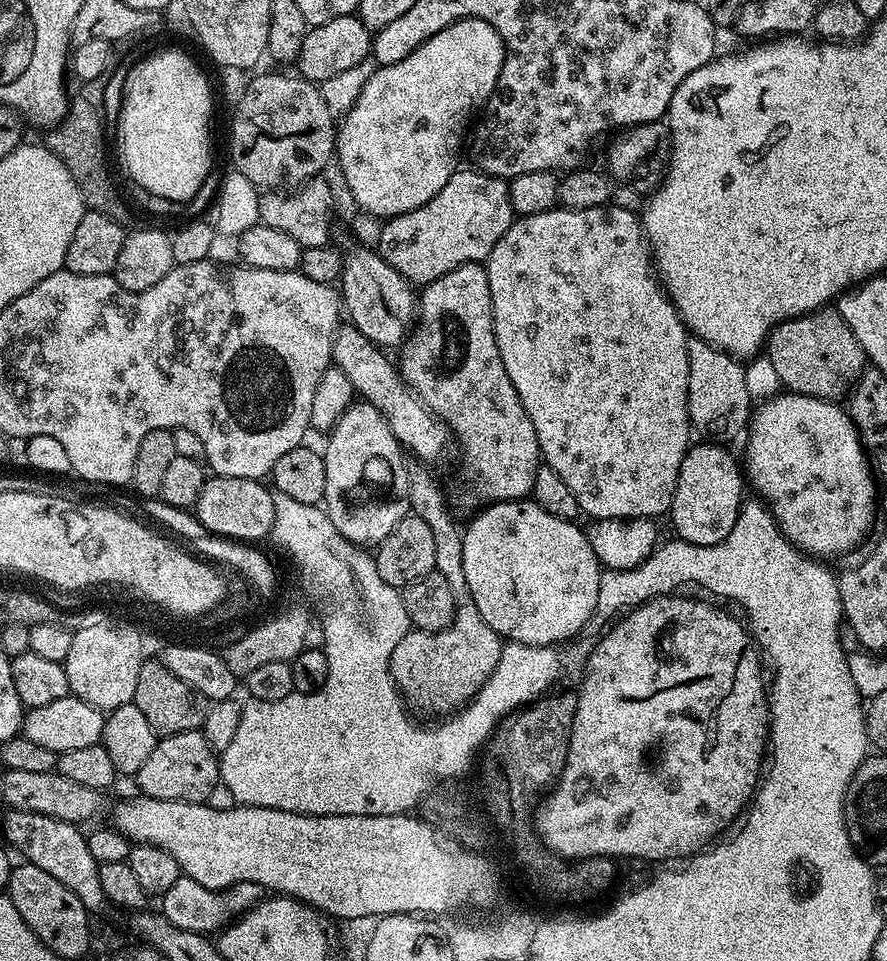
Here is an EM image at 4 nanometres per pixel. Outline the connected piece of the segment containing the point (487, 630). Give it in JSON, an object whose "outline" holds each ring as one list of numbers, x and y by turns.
{"outline":[[467,583,460,588,460,596,454,596,454,604,455,614,450,628,436,632,409,629,391,651,391,676,414,710,437,716,459,711,489,680,501,658,505,645,503,637,482,618]]}

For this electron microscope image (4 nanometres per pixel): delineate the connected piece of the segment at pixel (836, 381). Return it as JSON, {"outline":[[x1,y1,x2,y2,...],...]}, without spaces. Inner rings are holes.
{"outline":[[832,306,777,324,768,335,766,355,787,391,833,402,839,401,840,395,851,393,852,385,866,371,866,357,858,338]]}

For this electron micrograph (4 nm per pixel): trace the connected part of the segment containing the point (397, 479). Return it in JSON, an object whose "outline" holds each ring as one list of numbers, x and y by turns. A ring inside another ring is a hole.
{"outline":[[353,402,346,414,342,414,342,418,332,425,326,440,328,445,322,448,326,466,326,494,322,504,330,522,334,522,338,534,353,546,380,545,390,530,394,530,394,526,398,526,398,522,402,522,402,518,410,512,410,464,404,461,405,449,401,448,398,438,394,438,394,430,390,430,386,418,382,418,379,410,367,402]]}

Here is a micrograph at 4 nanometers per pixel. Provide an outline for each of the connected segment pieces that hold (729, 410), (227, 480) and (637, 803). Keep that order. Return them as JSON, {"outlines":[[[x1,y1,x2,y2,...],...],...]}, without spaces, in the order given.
{"outlines":[[[704,340,688,341,688,423,712,442,728,442,743,433,754,411,754,397,746,386,745,365,729,352,718,350]],[[209,475,202,486,202,494,198,494,198,502,194,506,194,516,200,520,208,532,216,536,227,537,237,542,260,542,272,536,274,526,273,493,263,488,260,480,250,478,230,478,229,476]],[[682,594,656,596,621,615,599,637,600,642,598,640,592,649,590,674,585,679,588,688,584,688,584,700,580,700,576,736,572,736,565,768,561,770,550,794,545,795,535,809,537,837,557,857,565,856,565,861,587,860,593,856,626,856,631,859,644,858,651,862,676,860,679,856,691,858,705,851,717,839,715,836,736,815,739,817,745,811,762,779,760,755,763,752,765,755,770,740,770,700,766,695,766,680,760,677,761,649,750,635,749,629,741,621,740,625,730,613,723,612,712,604,703,604,700,600,680,595]]]}

